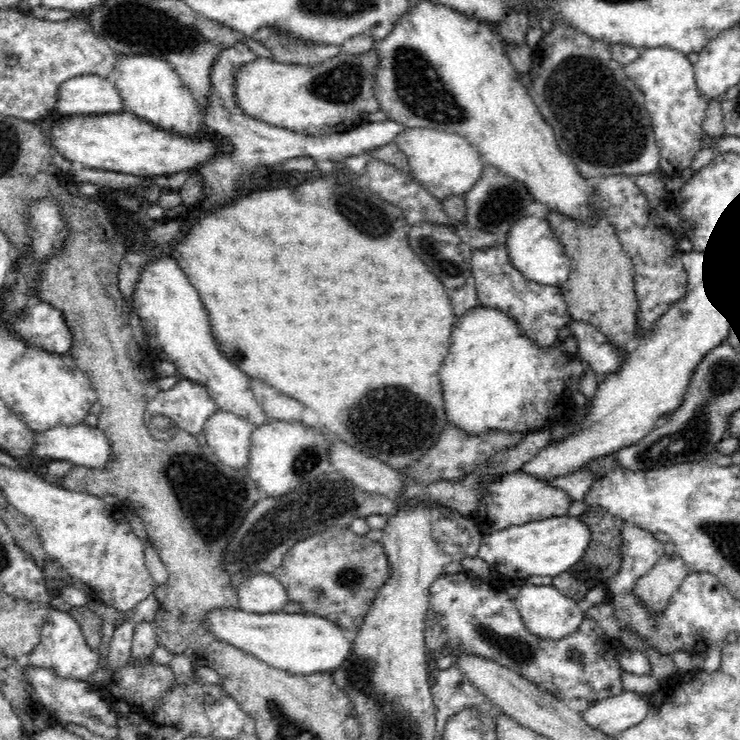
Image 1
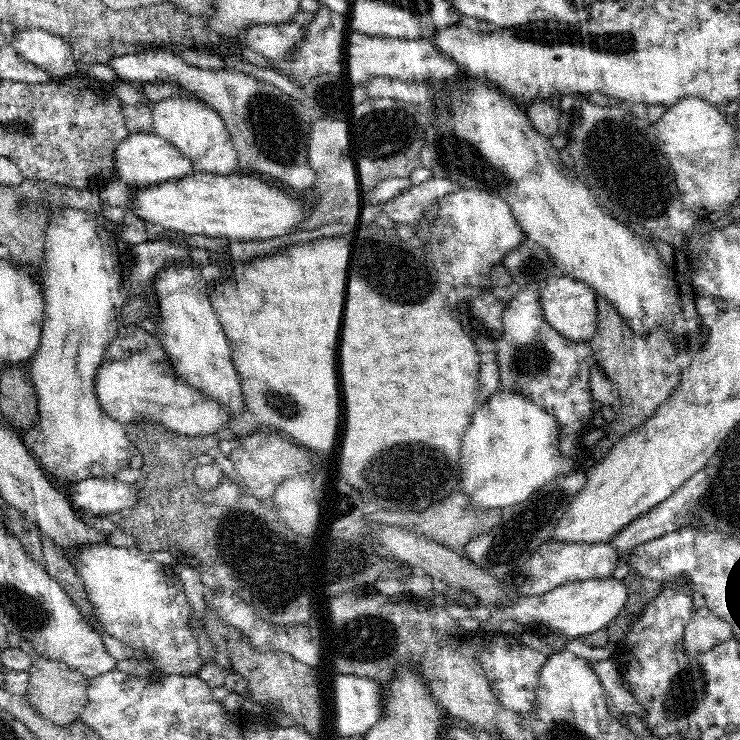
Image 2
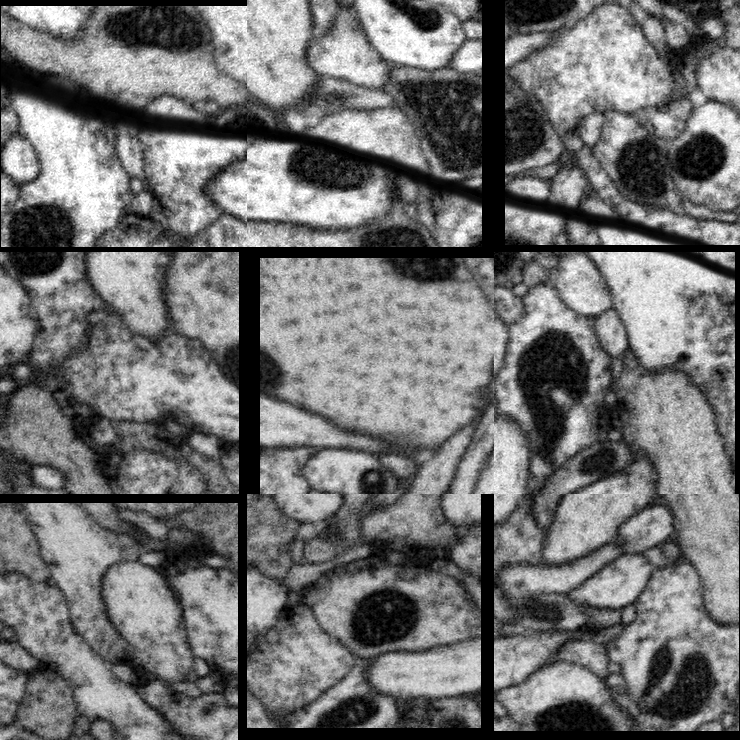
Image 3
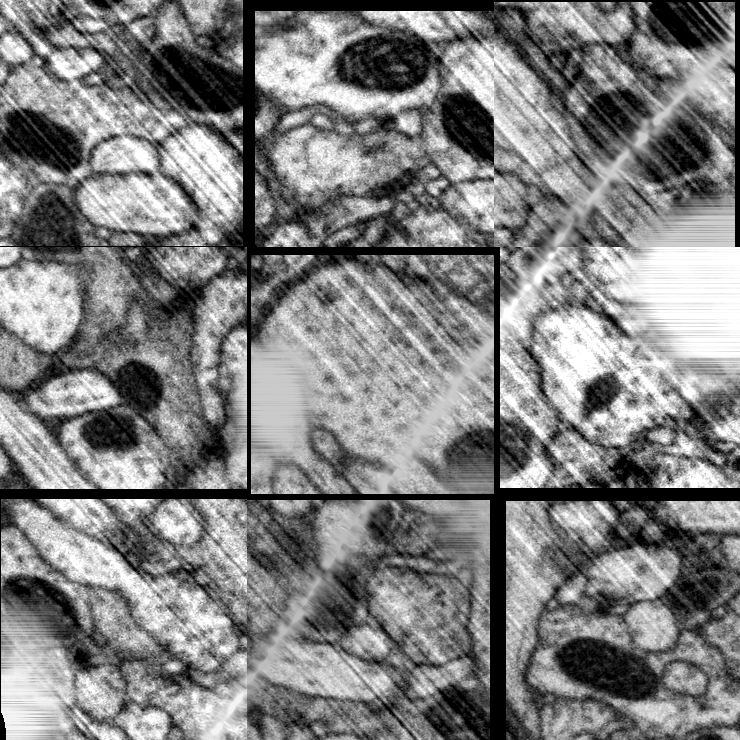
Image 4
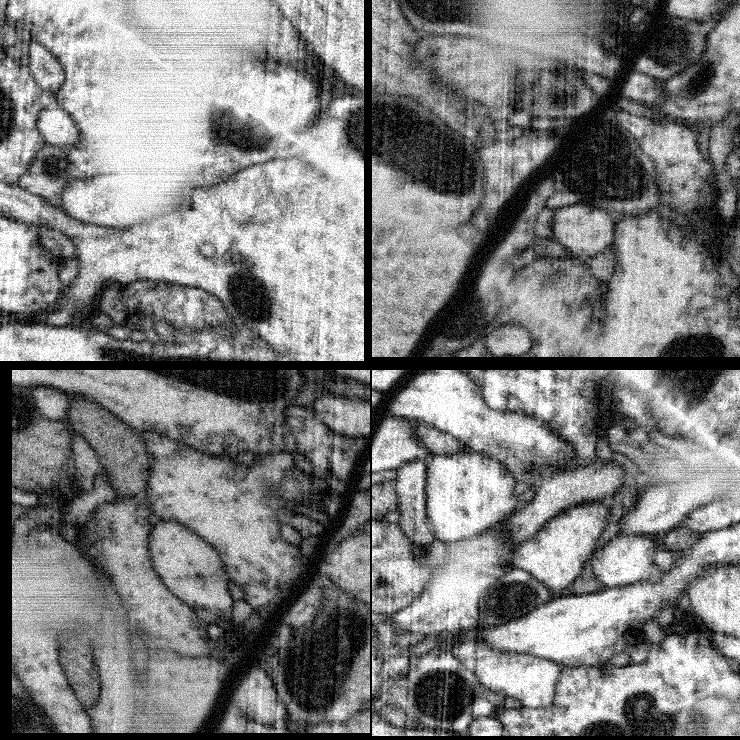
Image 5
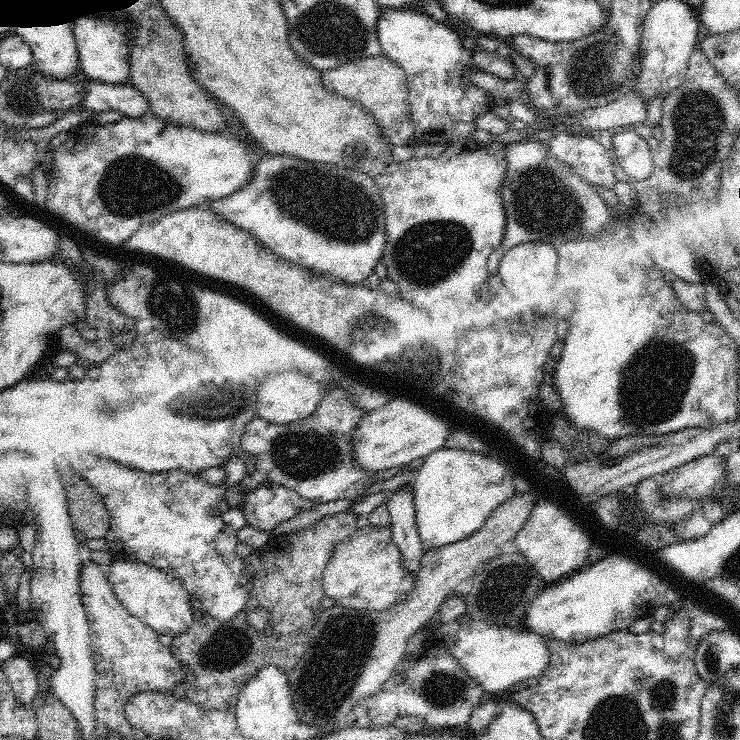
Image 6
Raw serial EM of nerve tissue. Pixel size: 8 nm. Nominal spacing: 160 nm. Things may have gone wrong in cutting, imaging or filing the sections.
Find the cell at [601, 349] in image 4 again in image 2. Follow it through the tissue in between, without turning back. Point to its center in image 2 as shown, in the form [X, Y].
[511, 449]

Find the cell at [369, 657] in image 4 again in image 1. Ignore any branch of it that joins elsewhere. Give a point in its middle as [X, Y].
[258, 595]

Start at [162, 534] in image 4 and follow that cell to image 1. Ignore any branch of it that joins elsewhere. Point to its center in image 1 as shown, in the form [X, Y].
[84, 445]

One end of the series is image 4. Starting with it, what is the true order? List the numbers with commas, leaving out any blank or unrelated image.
4, 1, 2, 3, 5, 6

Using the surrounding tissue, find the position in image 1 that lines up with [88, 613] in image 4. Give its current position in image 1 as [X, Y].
[6, 543]

